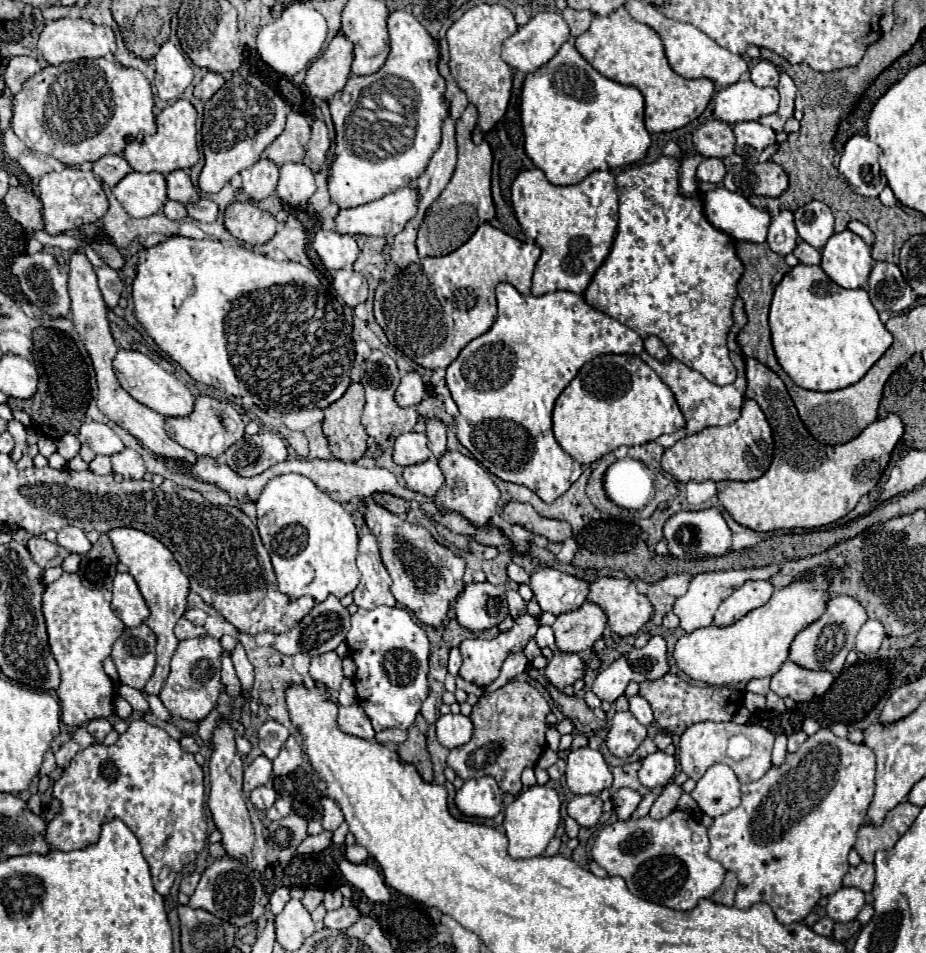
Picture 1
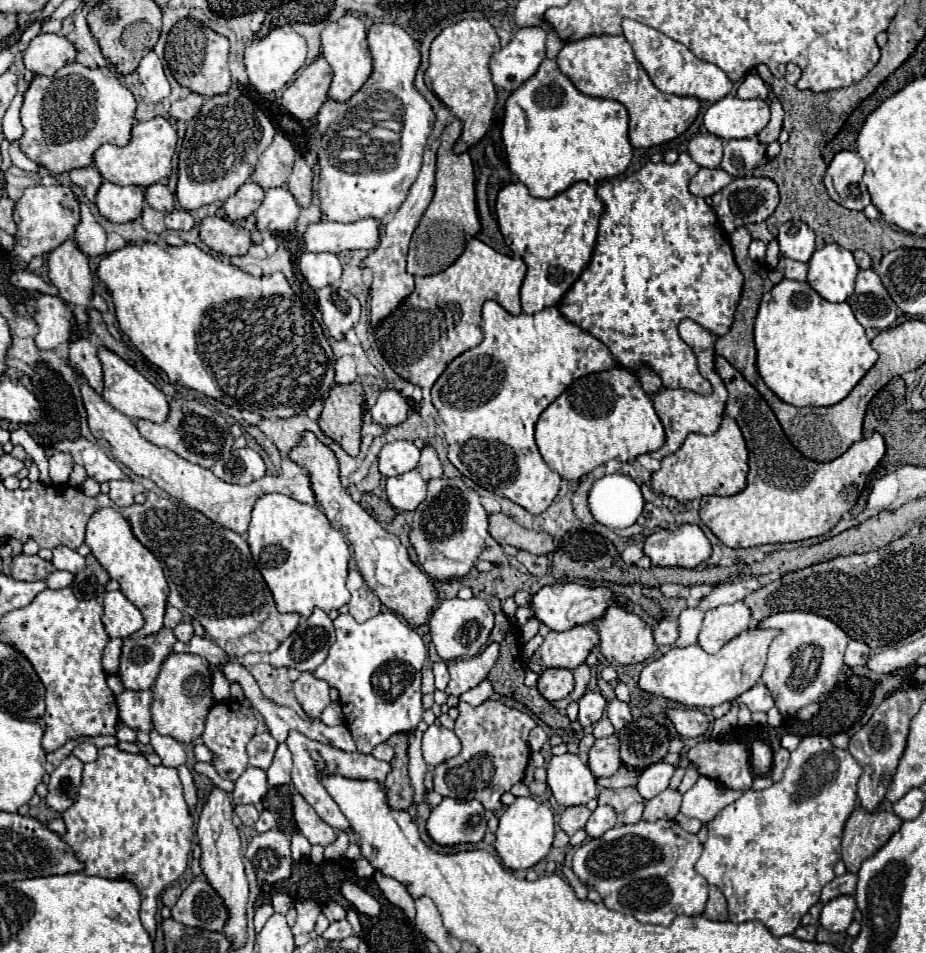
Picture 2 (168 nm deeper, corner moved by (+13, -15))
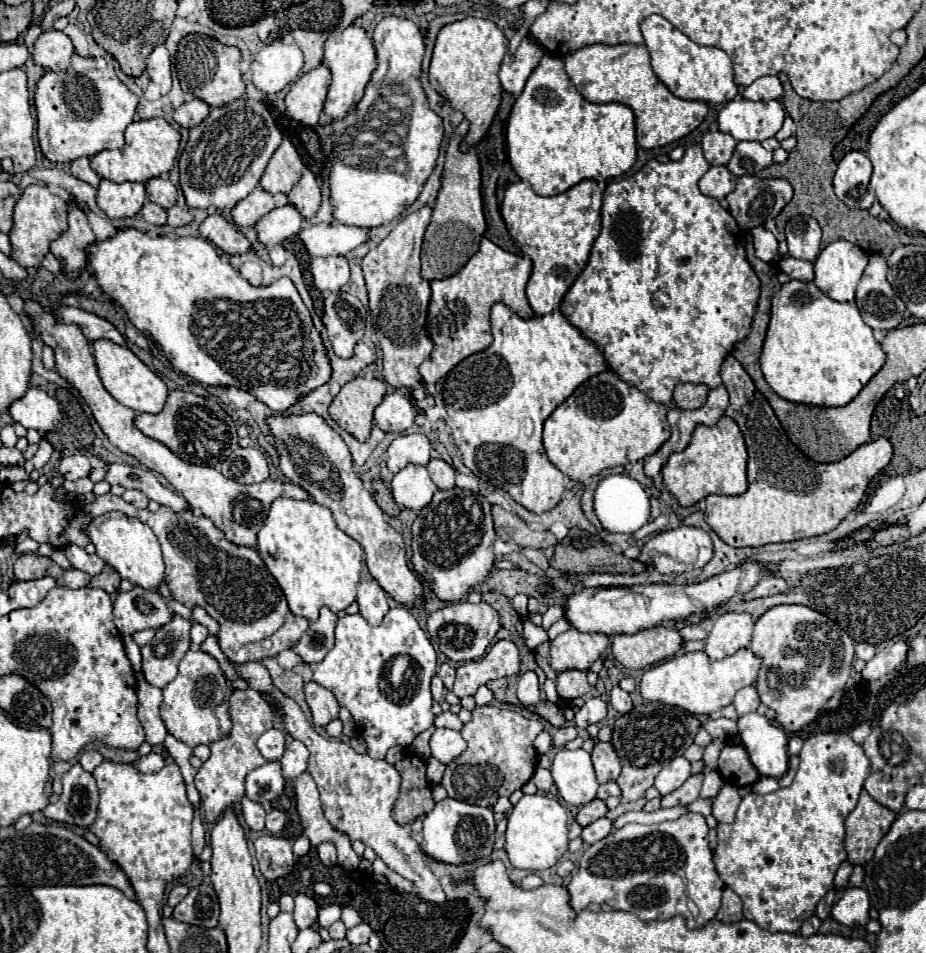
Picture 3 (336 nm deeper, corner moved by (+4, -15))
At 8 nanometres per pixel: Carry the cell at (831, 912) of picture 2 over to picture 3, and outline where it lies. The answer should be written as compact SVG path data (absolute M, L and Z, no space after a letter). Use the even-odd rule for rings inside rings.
M848 887L834 903L832 917L848 927L866 927L870 919L870 899L866 889Z

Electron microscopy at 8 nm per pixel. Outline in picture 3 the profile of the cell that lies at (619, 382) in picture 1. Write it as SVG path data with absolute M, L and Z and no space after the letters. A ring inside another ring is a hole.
M602 371L584 381L546 421L544 421L544 449L548 459L572 481L586 481L598 475L602 469L626 465L644 459L660 449L670 437L670 429L660 417L660 405L648 395L638 391L634 385L624 383L614 371Z

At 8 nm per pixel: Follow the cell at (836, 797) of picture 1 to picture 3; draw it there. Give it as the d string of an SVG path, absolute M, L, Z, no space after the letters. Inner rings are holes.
M818 733L804 741L800 751L800 767L794 783L768 795L748 793L736 813L734 823L720 823L718 847L714 863L720 879L744 903L744 919L772 933L796 933L800 925L816 911L816 903L834 887L834 875L846 859L844 851L844 819L856 807L864 779L870 773L870 761L862 745L854 743L848 733Z

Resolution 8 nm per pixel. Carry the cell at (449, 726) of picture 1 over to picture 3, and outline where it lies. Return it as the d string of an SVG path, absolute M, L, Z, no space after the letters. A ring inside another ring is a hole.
M436 729L430 737L430 749L432 749L434 759L448 765L452 759L456 759L466 749L466 741L462 739L458 731Z

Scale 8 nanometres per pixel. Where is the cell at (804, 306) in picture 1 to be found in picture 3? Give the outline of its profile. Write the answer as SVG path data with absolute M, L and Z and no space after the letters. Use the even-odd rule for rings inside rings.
M788 281L772 299L772 315L760 355L760 365L768 385L786 401L820 405L820 407L842 407L848 405L862 387L882 369L886 353L874 339L872 329L862 321L858 307L852 303L838 303L824 295L814 283Z

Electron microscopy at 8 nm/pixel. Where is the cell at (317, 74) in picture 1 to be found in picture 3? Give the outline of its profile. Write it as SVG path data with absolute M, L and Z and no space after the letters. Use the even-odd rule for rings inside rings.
M320 65L292 83L286 95L286 115L306 127L314 127L324 107L324 99L330 87L330 69Z

